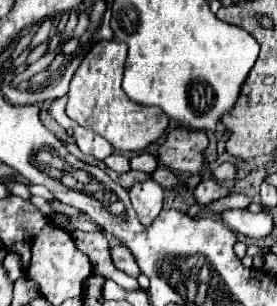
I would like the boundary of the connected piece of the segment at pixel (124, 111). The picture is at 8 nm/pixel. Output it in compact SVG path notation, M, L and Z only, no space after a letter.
M97 42L83 58L71 80L71 88L67 92L67 116L77 124L103 136L117 152L143 152L149 144L163 136L169 120L163 110L157 110L153 106L145 108L125 98L125 92L121 90L125 58L127 46L123 42Z

